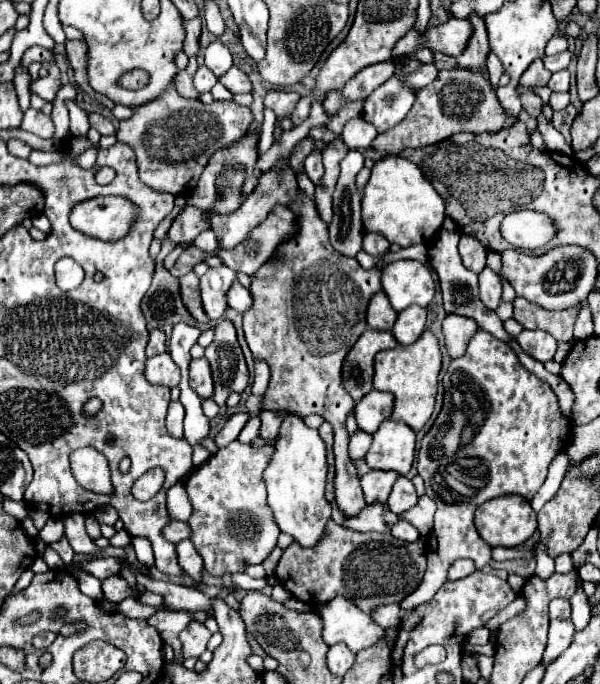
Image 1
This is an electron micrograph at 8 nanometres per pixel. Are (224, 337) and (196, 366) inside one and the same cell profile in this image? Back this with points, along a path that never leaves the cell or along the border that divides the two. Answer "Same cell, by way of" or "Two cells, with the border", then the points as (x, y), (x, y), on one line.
Two cells, with the border (204, 357), (209, 361), (212, 377), (214, 380), (213, 397)

